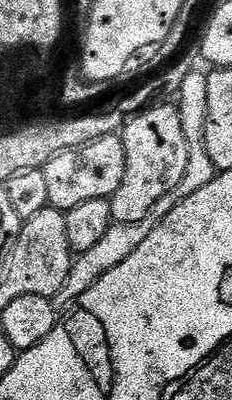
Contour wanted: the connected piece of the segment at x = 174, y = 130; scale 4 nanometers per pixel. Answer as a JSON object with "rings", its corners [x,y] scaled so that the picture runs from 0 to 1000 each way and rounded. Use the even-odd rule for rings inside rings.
{"rings":[[[668,258],[586,283],[522,325],[539,368],[539,448],[522,448],[522,468],[470,495],[487,518],[496,560],[608,558],[677,498],[763,458],[797,438],[797,418],[815,418],[815,358],[797,358],[797,328],[780,328],[780,288],[750,260]]]}

